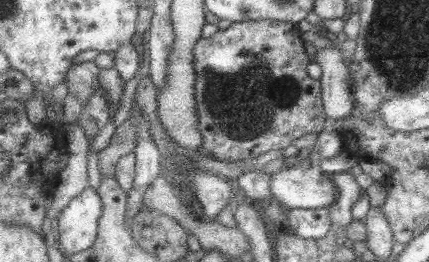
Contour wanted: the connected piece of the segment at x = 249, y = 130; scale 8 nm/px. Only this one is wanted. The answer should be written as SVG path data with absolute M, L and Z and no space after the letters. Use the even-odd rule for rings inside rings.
M252 20L234 23L230 28L219 30L211 37L201 38L194 55L198 71L198 111L205 138L204 151L212 150L222 161L255 159L272 150L284 152L298 138L320 133L326 128L328 115L323 82L322 79L312 78L308 72L312 56L306 50L306 41L302 35L298 23Z

